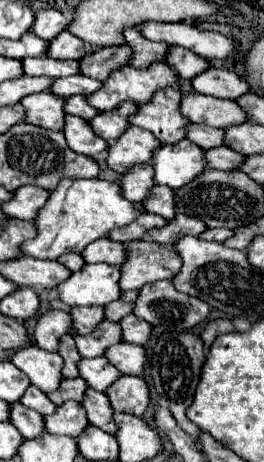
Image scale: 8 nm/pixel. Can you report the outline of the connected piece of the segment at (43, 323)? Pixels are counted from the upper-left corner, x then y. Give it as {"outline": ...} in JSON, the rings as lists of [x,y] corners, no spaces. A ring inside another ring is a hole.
{"outline":[[[48,311],[40,317],[36,329],[34,329],[34,341],[46,351],[58,351],[60,337],[64,335],[76,335],[72,327],[72,315],[66,311]]]}

